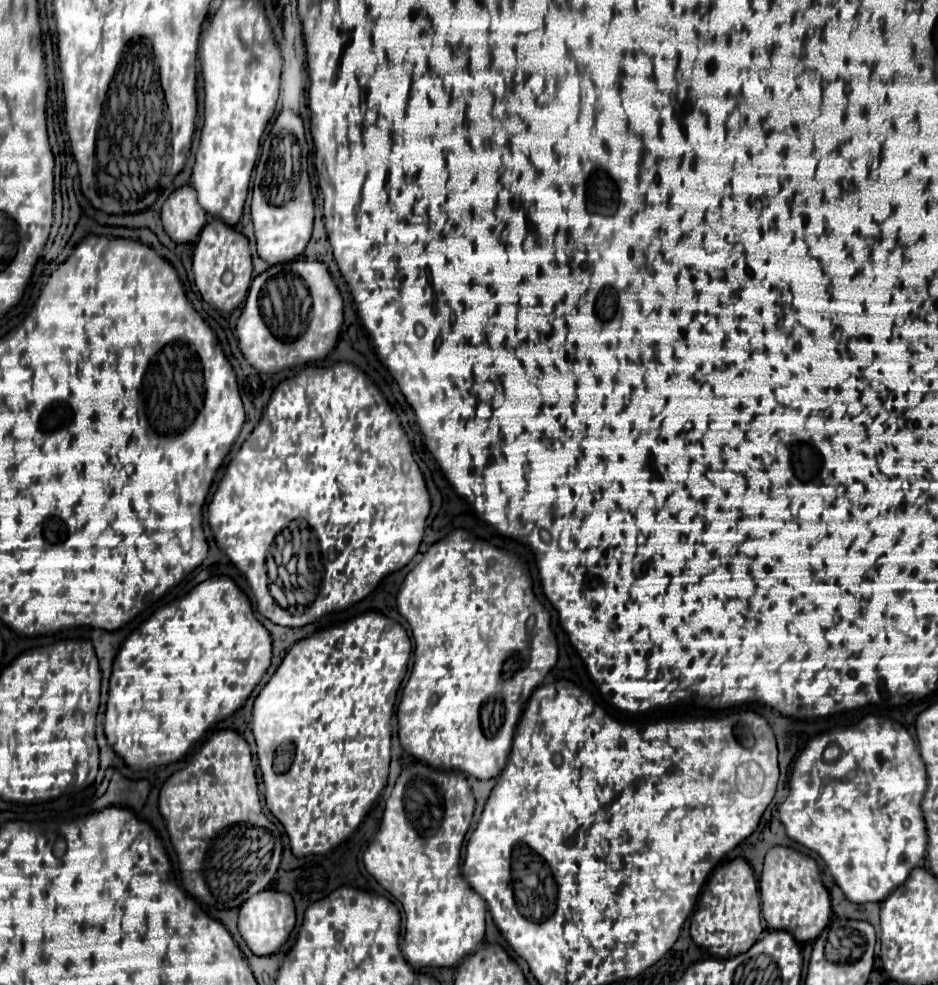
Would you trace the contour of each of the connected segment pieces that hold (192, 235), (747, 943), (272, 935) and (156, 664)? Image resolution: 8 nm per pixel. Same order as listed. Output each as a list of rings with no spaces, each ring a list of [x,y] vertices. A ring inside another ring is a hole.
[[[190,184],[174,190],[162,206],[162,226],[174,242],[194,242],[208,216]]]
[[[734,858],[728,864],[720,864],[710,874],[696,912],[690,920],[690,936],[692,940],[706,948],[712,956],[718,958],[734,958],[752,948],[752,944],[762,934],[762,918],[760,918],[760,894],[754,872],[744,858]]]
[[[262,890],[258,892],[258,896],[250,896],[250,900],[246,900],[240,906],[238,914],[238,930],[246,940],[246,944],[250,946],[250,950],[258,956],[268,956],[278,952],[280,946],[288,940],[294,922],[296,922],[296,912],[292,896],[278,890]]]
[[[212,576],[183,598],[162,606],[122,644],[110,676],[104,732],[130,768],[144,770],[180,760],[216,722],[236,712],[252,694],[272,658],[270,632],[256,620],[246,594],[228,576]]]

